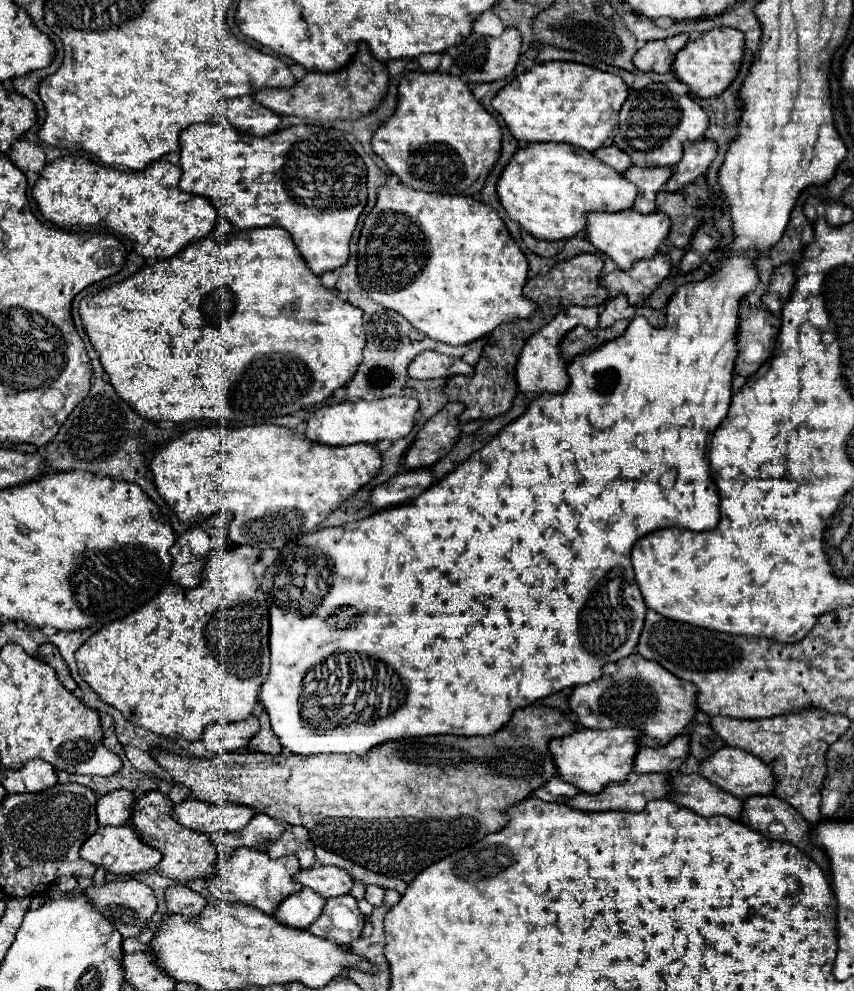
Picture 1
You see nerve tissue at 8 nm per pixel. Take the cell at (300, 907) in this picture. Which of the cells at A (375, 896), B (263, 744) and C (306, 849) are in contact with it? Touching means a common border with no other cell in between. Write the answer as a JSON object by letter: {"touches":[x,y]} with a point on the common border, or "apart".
{"A":"apart","B":"apart","C":"apart"}

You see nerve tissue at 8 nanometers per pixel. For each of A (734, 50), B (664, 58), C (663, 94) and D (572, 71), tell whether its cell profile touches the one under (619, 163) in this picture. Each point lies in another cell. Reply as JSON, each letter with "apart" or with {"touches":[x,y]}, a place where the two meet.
{"A":"apart","B":"apart","C":{"touches":[625,152]},"D":{"touches":[603,146]}}

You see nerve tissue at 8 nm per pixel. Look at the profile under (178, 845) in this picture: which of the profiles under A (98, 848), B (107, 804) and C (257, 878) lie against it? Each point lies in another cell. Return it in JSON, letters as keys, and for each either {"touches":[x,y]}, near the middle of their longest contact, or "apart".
{"A":{"touches":[147,844]},"B":{"touches":[132,810]},"C":{"touches":[215,866]}}

